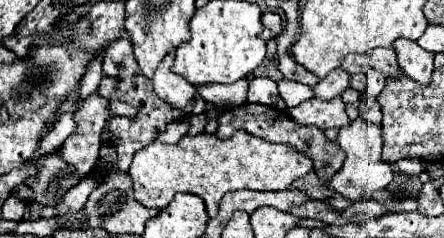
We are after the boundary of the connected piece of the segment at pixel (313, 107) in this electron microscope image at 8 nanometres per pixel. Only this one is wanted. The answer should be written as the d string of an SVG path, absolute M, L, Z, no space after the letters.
M341 97L323 101L323 99L307 99L301 105L287 109L289 117L299 123L299 125L315 125L319 129L329 129L329 127L345 127L349 125L349 117L345 113L345 103Z

